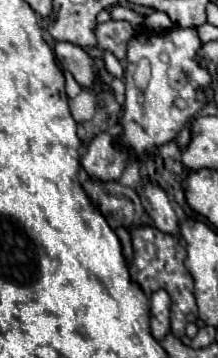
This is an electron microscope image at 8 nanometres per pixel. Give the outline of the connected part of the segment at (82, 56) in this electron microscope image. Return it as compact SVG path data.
M57 43L55 57L61 63L61 67L67 69L75 77L75 81L81 87L91 87L95 83L95 79L97 79L95 61L85 49L81 49L73 43Z

